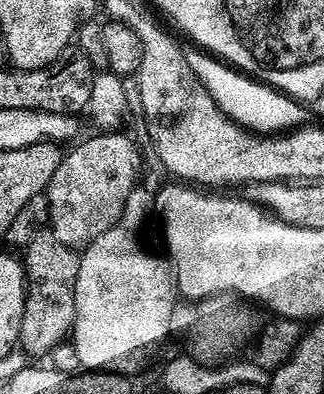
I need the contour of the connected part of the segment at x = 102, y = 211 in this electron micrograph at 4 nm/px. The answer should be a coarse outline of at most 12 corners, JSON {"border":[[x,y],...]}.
{"border":[[113,131],[62,156],[49,223],[89,245],[119,219],[137,149]]}

